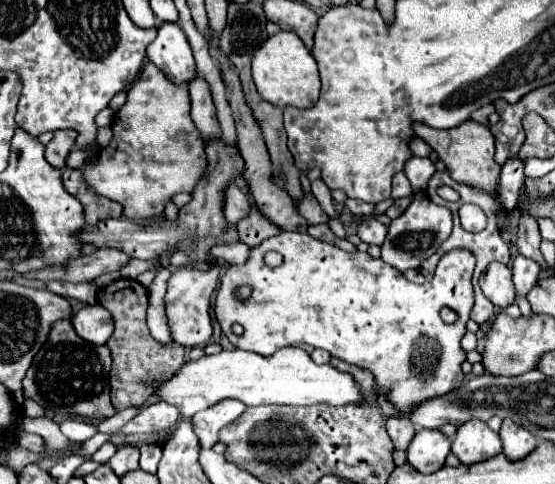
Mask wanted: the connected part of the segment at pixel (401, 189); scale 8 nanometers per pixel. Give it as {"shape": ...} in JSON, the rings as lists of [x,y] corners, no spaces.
{"shape":[[[397,173],[393,177],[393,191],[391,191],[391,199],[401,199],[401,197],[411,197],[413,189],[409,179],[403,173]]]}

